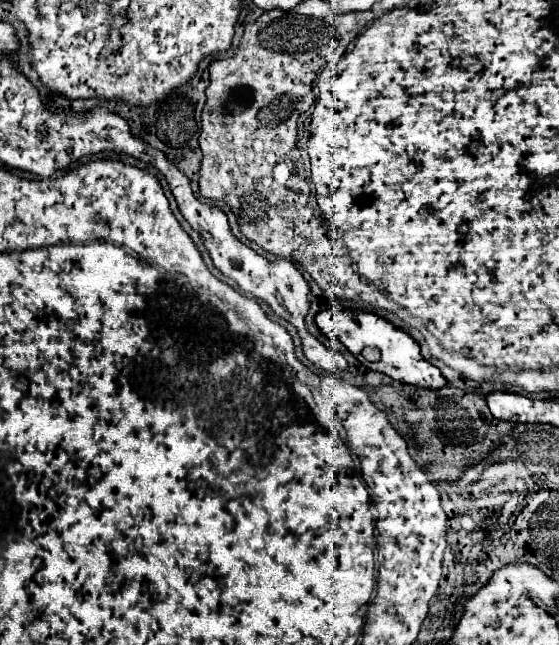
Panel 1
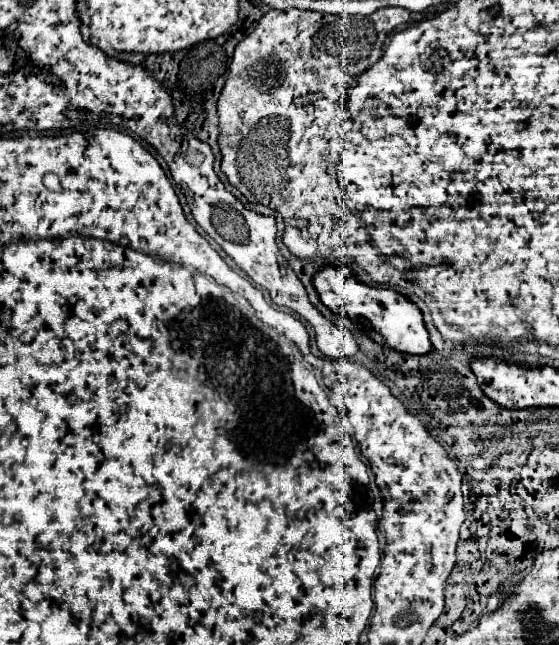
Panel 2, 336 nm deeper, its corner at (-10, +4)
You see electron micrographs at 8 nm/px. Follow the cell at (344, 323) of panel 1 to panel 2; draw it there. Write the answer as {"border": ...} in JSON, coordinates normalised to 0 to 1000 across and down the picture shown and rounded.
{"border":[[[580,414],[565,423],[562,445],[572,457],[572,467],[590,482],[623,488],[640,504],[640,510],[676,535],[726,550],[773,547],[773,532],[755,498],[755,482],[741,470],[733,470],[730,460],[698,448],[648,442],[644,436],[637,436],[633,423],[623,414]]]}

